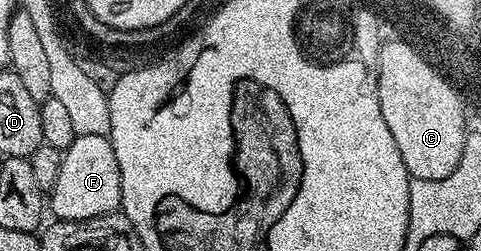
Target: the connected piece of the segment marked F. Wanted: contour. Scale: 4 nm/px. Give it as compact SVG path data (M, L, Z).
M99 134L76 135L68 149L63 152L59 166L59 179L55 182L52 192L48 193L47 204L54 212L52 215L59 220L86 220L115 212L121 206L121 175L119 162L115 158L113 143L108 136Z

